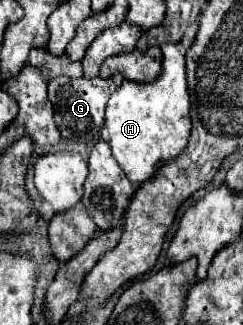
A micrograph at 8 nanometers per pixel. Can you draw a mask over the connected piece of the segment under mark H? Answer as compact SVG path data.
M165 42L161 46L163 52L163 62L161 62L161 74L153 82L133 82L133 80L123 80L123 84L111 94L105 110L105 126L109 130L109 146L113 150L115 160L131 178L133 184L141 184L147 178L155 176L157 168L167 162L167 158L175 158L183 146L187 146L189 140L189 130L191 130L191 96L189 96L189 86L187 86L187 68L185 68L185 54L189 46L183 42Z

